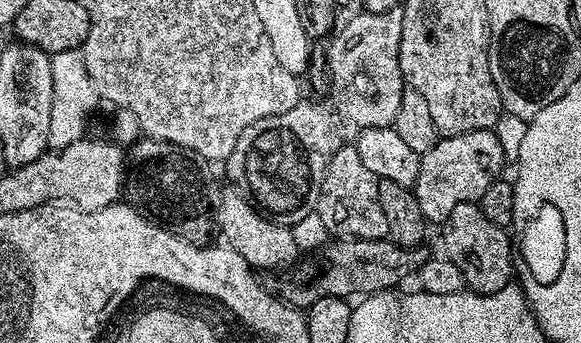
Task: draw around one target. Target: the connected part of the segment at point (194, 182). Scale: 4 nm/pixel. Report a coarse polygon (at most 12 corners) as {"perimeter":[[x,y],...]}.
{"perimeter":[[141,137],[124,198],[180,239],[215,231],[207,160]]}

